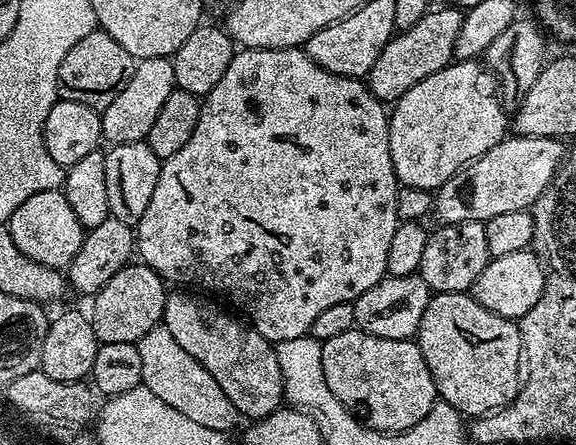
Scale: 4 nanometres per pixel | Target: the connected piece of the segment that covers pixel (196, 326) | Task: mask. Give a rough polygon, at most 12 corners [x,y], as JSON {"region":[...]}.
{"region":[[170,294],[162,324],[249,419],[284,400],[276,348]]}

